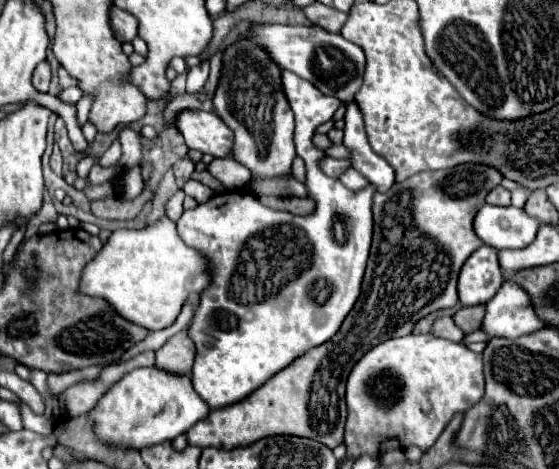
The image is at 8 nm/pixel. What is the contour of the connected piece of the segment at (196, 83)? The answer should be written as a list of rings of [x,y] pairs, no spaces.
[[[208,58],[200,64],[200,66],[194,66],[194,68],[190,68],[190,72],[188,72],[188,82],[186,82],[186,92],[198,92],[202,86],[204,86],[204,82],[206,82],[206,78],[208,78]]]

